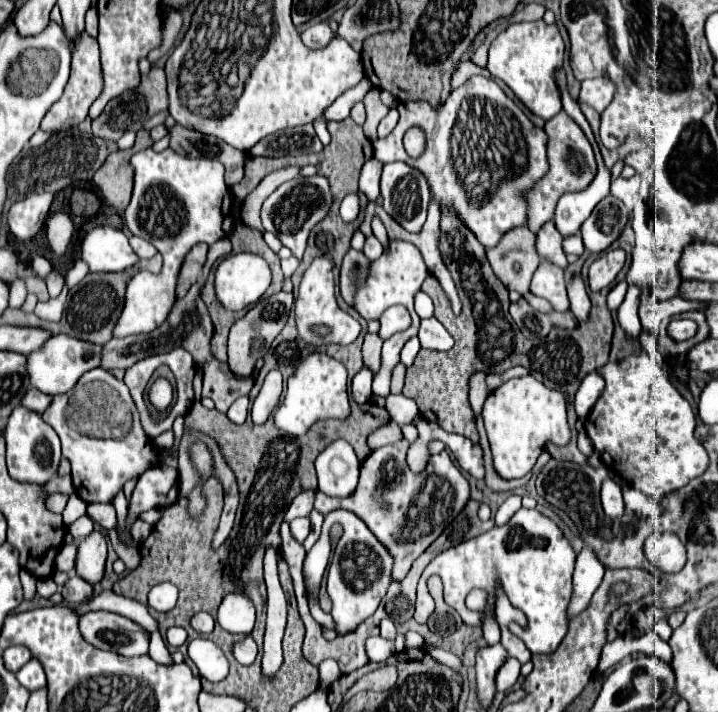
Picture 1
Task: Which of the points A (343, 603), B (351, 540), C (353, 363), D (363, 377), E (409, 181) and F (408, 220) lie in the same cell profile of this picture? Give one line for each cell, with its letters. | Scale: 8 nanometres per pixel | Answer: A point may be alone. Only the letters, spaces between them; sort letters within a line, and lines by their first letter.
A B
C
D
E F

